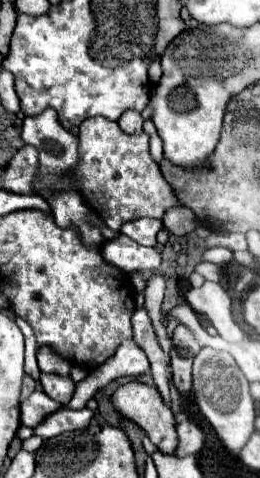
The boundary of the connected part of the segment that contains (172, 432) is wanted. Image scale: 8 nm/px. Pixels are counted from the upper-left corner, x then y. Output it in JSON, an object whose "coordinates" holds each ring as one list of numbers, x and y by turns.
{"coordinates":[[130,382,120,386,114,396,112,396,114,406,118,408,118,412,130,420,134,420,146,434,148,438,158,446,158,450,162,454,174,454,174,450,178,448,178,434,176,434,176,420,170,412,170,408,162,402,160,392,156,390,156,386,148,386,148,384,140,384,140,382]]}

